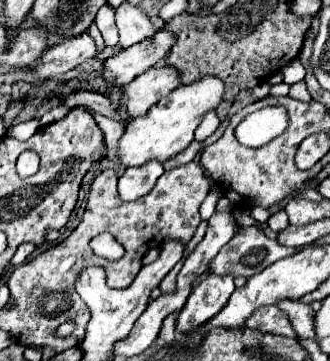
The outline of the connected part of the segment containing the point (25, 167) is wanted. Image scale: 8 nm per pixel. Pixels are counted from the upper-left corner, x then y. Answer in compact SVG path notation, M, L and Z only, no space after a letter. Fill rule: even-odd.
M32 151L23 152L17 160L16 164L17 174L21 178L27 178L34 175L38 171L39 160L40 158L38 154L36 154L35 152Z

